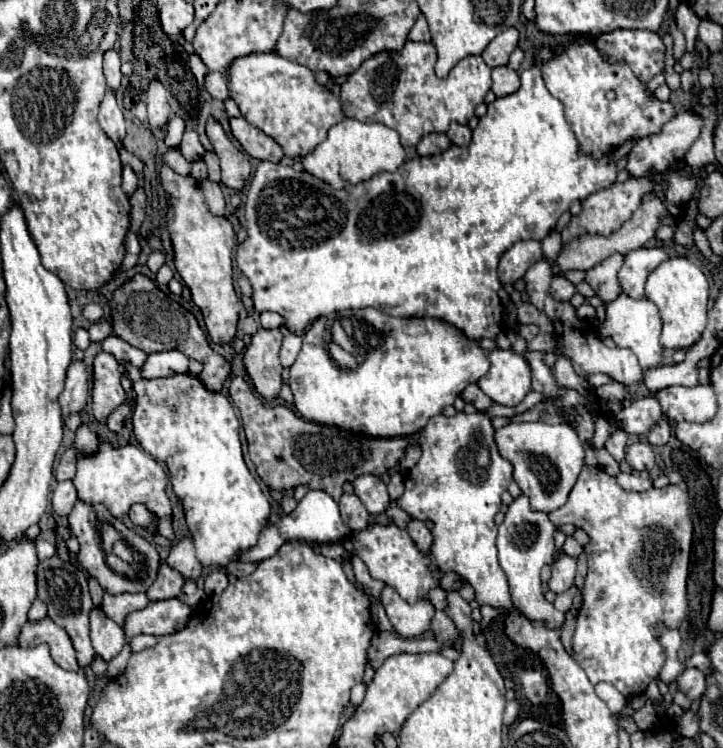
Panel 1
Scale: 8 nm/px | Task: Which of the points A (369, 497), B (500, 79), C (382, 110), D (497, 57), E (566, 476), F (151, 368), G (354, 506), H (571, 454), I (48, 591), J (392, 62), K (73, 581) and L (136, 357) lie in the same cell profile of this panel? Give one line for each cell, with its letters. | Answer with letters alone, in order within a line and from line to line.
A
B
C J
D
E H
F
G
I K
L

